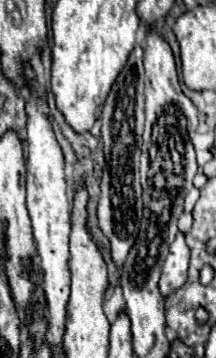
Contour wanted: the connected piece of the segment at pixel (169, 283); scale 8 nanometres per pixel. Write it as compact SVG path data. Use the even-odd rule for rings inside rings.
M178 234L174 244L170 246L170 254L162 266L162 278L160 278L160 290L164 296L172 294L186 282L186 272L188 272L188 260L190 260L190 250L184 242L184 236Z

